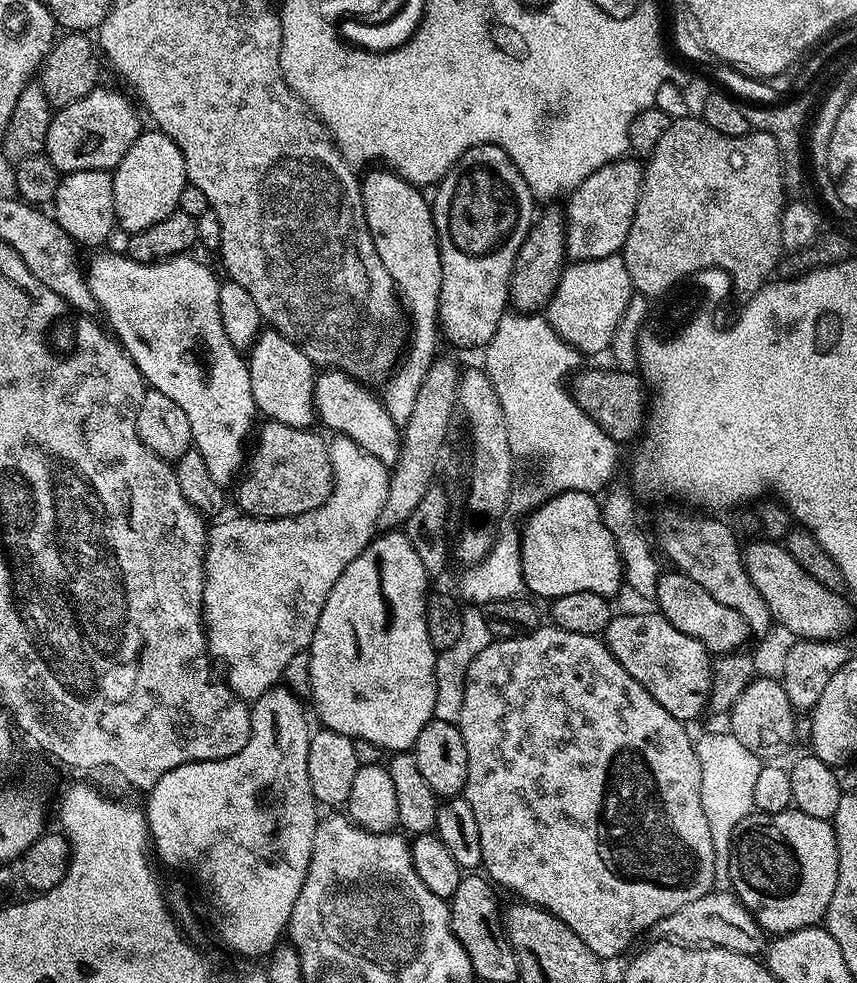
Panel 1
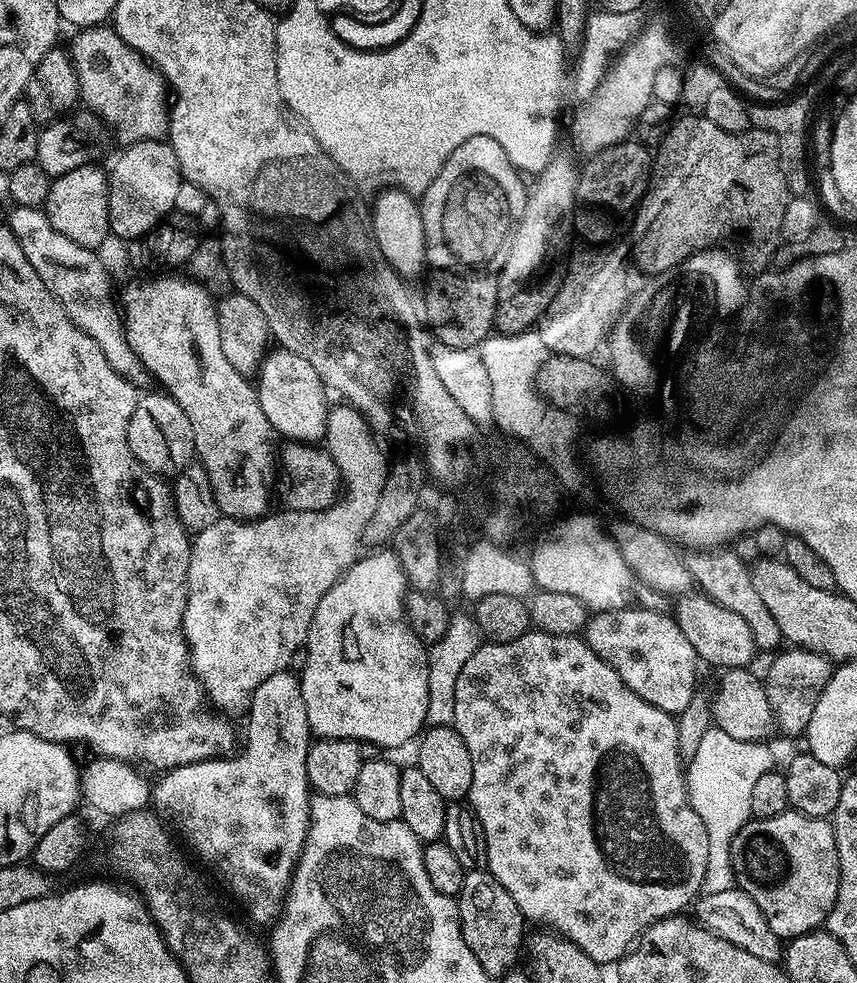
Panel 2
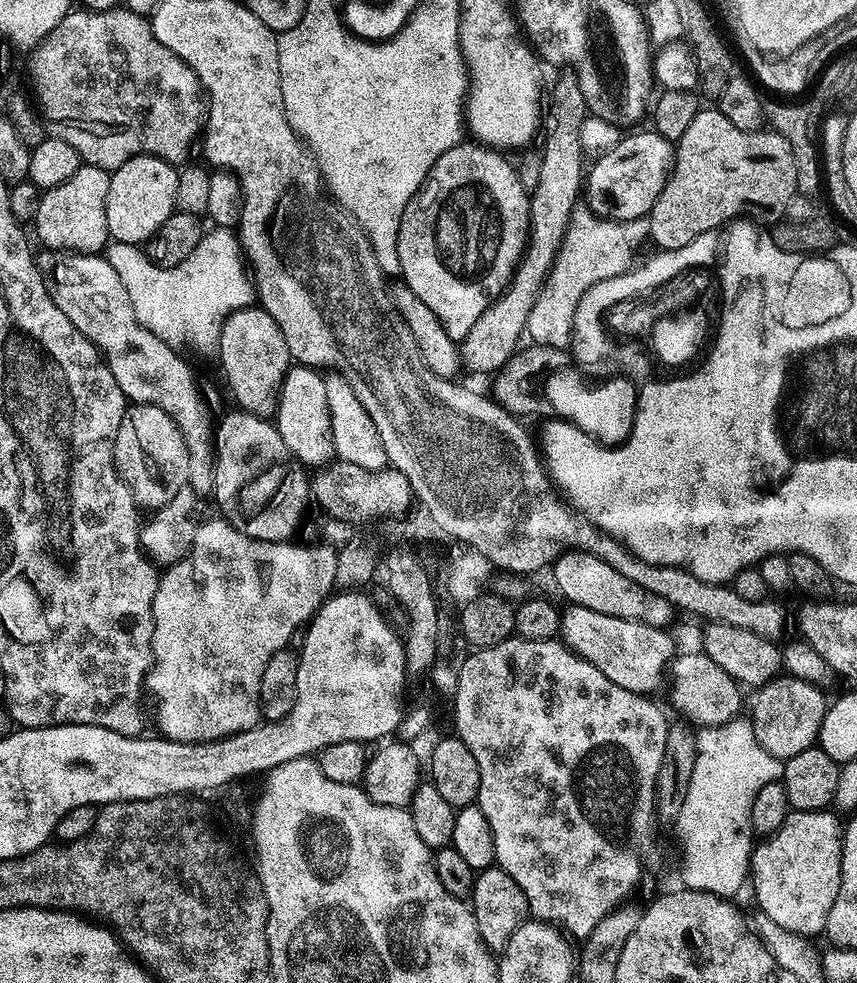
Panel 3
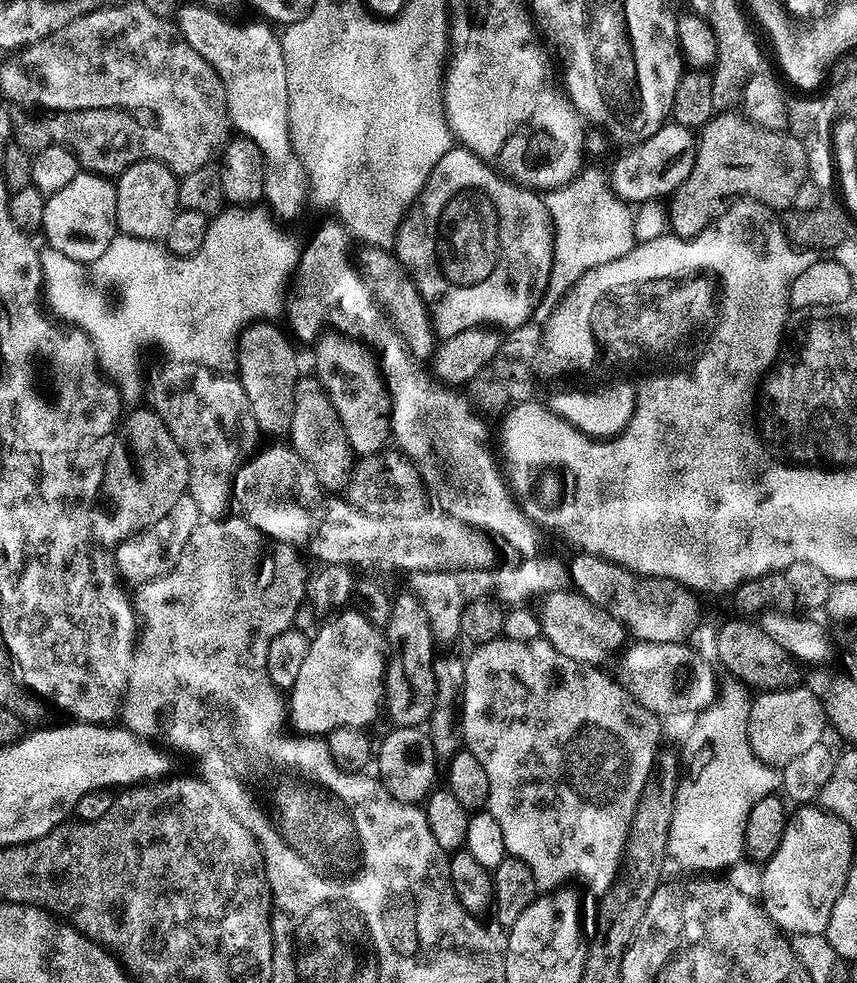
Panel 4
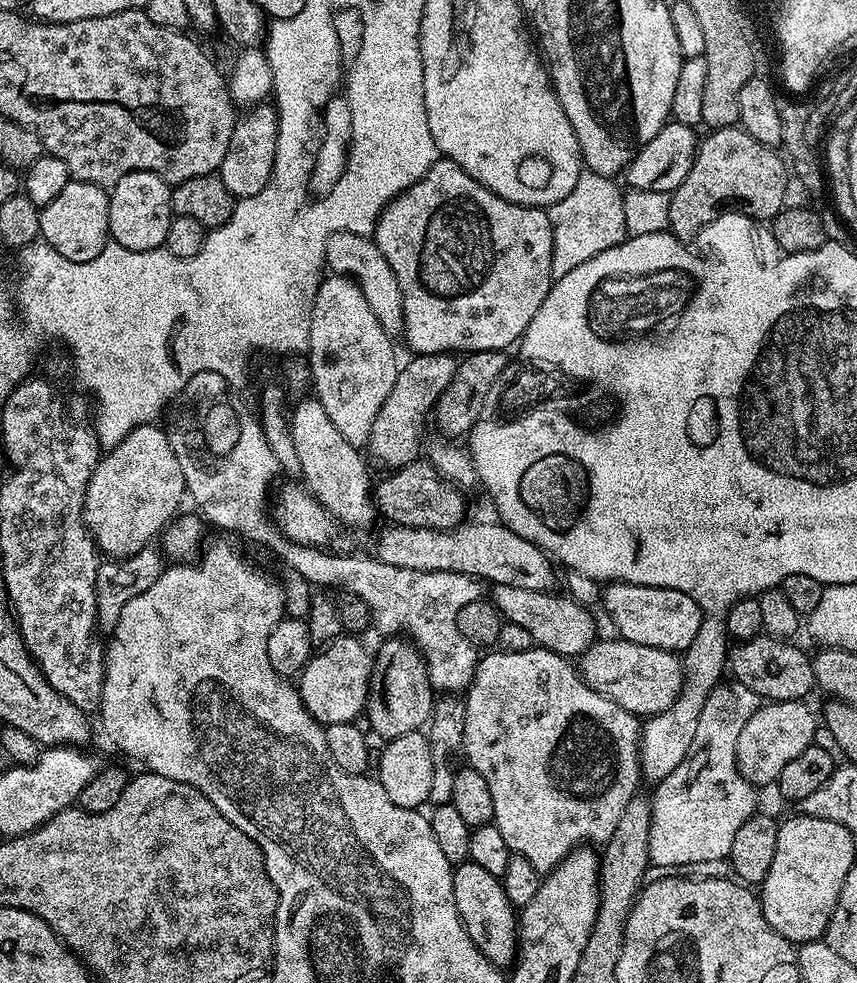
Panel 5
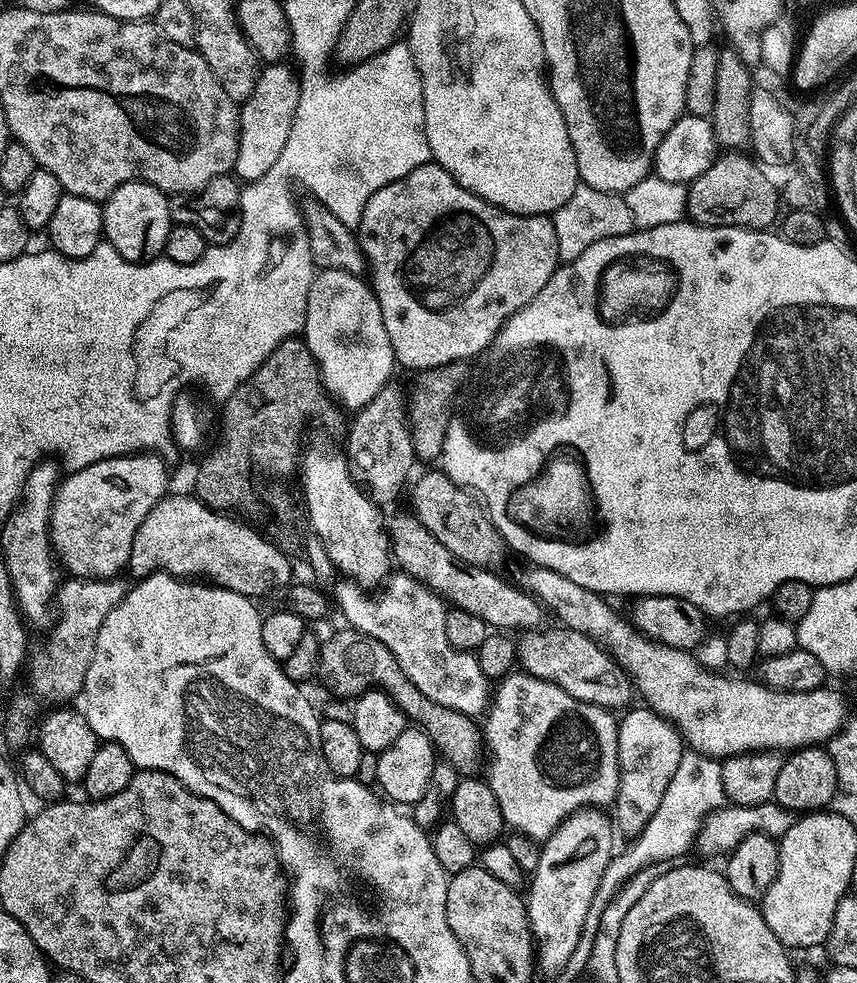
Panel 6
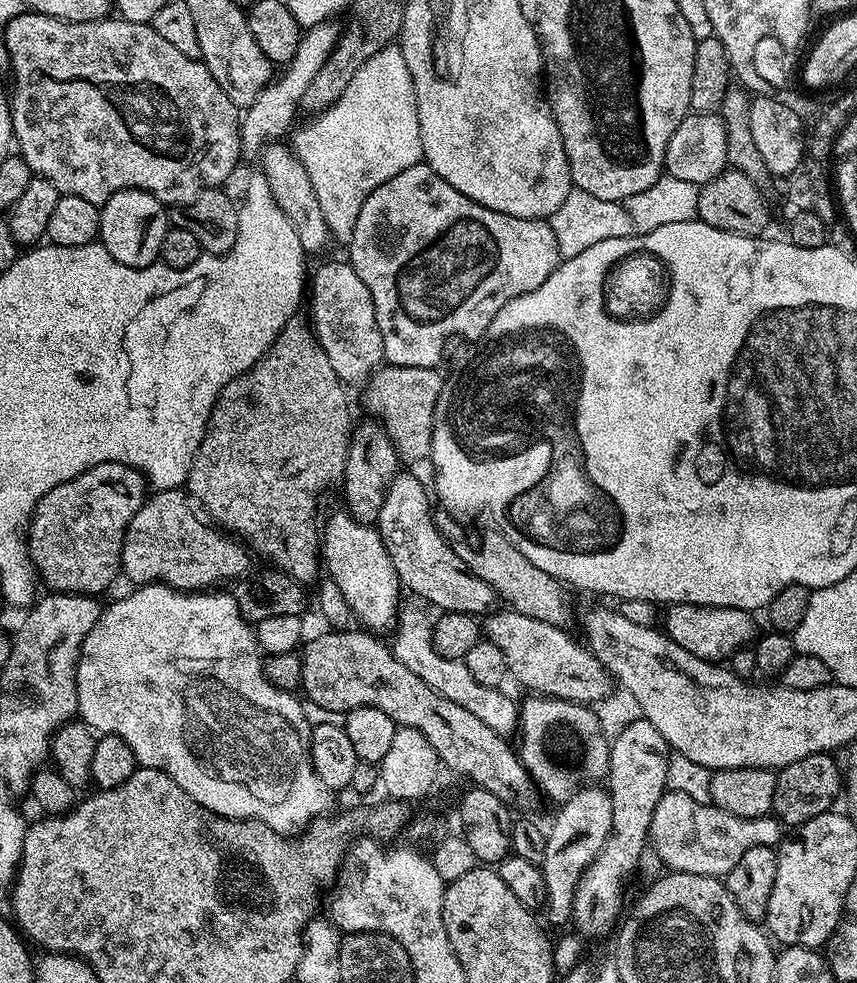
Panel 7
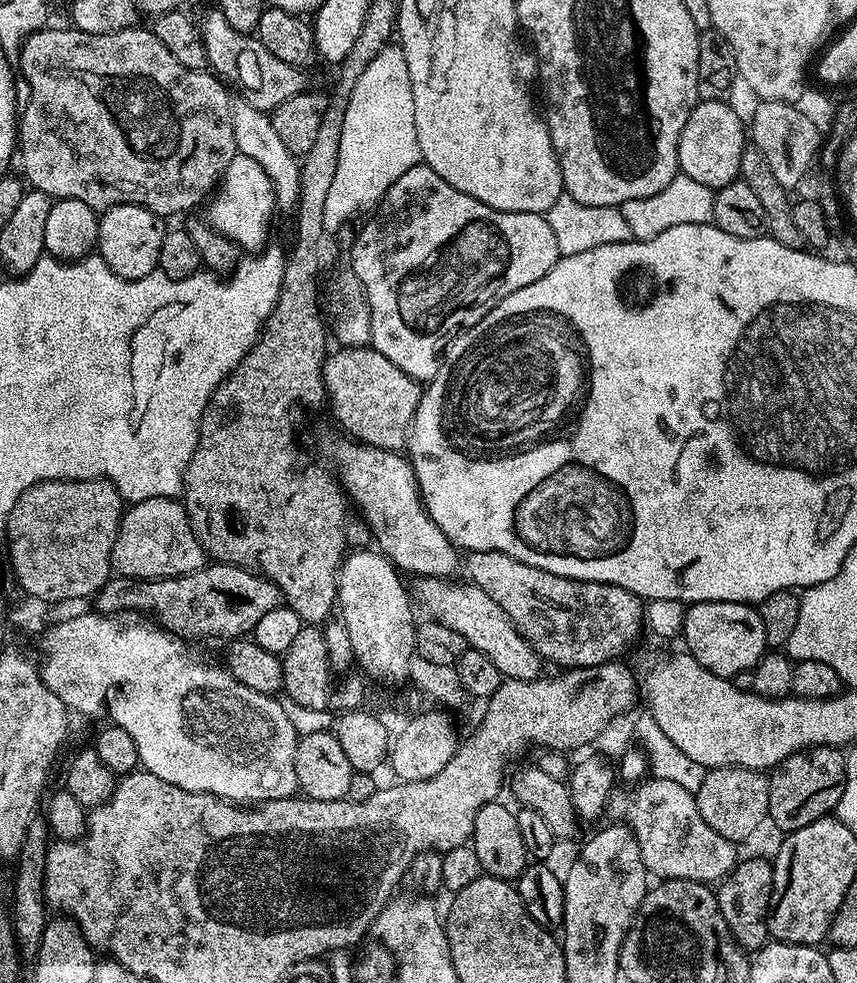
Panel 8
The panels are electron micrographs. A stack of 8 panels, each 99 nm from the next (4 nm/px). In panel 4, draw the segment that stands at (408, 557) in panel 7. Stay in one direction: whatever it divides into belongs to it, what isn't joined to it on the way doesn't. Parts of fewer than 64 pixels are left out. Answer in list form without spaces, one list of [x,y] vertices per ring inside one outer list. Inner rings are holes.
[[[563,590],[550,593],[543,597],[542,603],[544,605],[538,608],[542,636],[550,642],[550,646],[554,646],[554,650],[558,650],[558,654],[566,654],[566,658],[574,658],[574,662],[579,664],[604,666],[620,647],[625,647],[624,625],[580,592]]]

